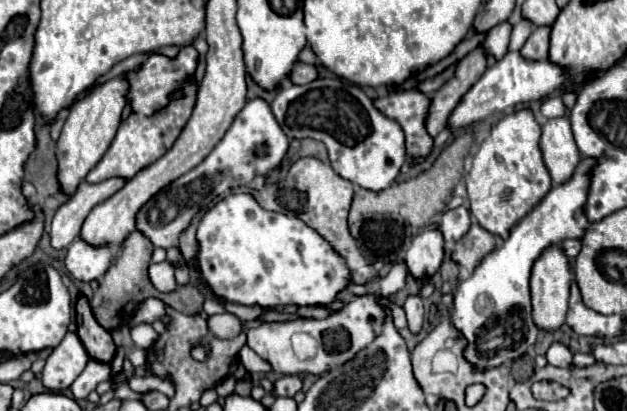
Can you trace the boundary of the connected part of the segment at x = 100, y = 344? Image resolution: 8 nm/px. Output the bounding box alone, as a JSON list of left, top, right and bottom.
[75,294,117,362]

